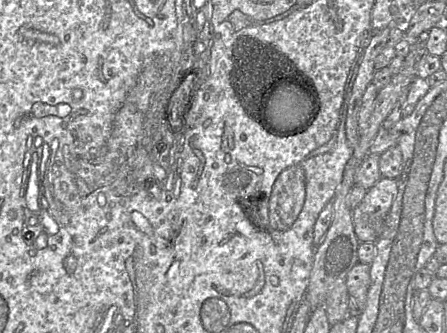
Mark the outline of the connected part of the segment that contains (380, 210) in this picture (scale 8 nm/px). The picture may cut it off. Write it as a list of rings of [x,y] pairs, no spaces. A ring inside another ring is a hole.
[[[382,177],[353,209],[355,234],[360,242],[376,242],[398,192],[397,179]]]

